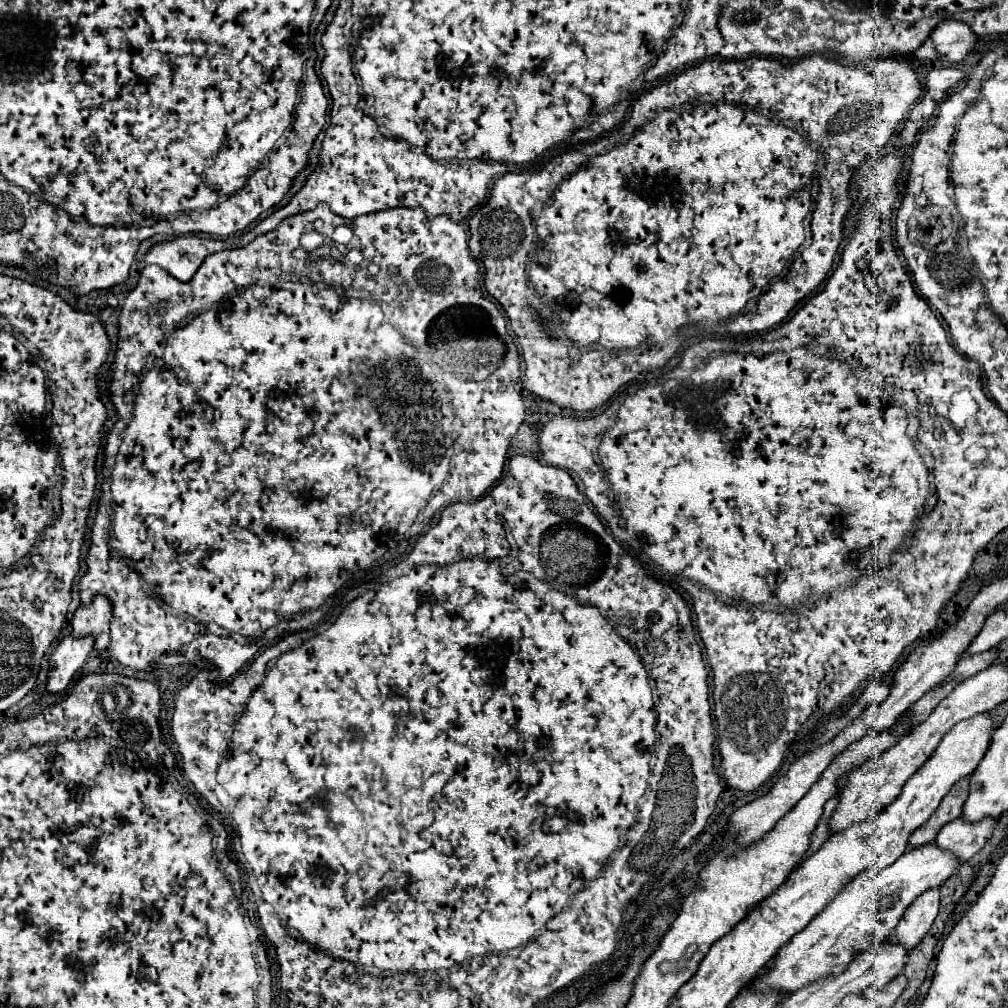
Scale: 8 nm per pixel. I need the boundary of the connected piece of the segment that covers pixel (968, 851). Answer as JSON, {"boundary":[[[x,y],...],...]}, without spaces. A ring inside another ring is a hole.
{"boundary":[[[957,818],[939,830],[935,844],[941,850],[951,852],[963,864],[985,846],[985,842],[991,838],[993,826],[995,826],[995,820],[991,818],[985,818],[979,824],[969,824]]]}

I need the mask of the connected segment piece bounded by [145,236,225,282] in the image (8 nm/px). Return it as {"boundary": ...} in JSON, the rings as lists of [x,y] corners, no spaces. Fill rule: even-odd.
{"boundary":[[[181,236],[155,244],[147,252],[145,262],[165,268],[171,276],[175,276],[181,282],[189,282],[193,274],[199,270],[199,266],[203,264],[205,256],[219,250],[225,250],[223,240]]]}

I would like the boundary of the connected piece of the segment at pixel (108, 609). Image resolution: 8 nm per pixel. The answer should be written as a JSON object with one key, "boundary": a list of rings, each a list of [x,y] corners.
{"boundary":[[[105,596],[93,598],[89,606],[79,606],[71,618],[73,636],[95,636],[95,648],[105,650],[109,646],[109,626],[113,618],[113,602]]]}

